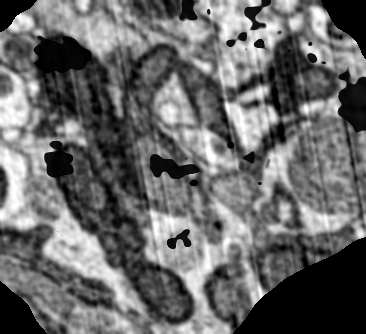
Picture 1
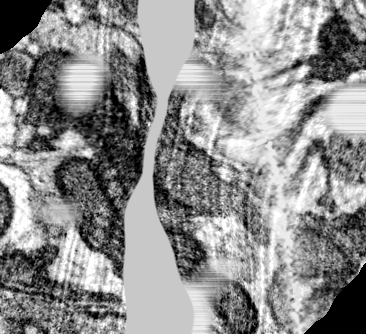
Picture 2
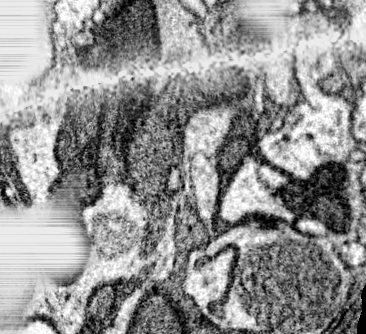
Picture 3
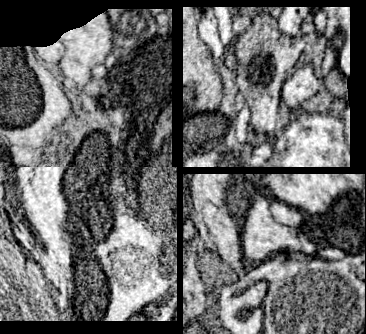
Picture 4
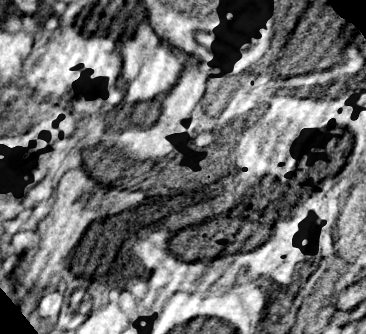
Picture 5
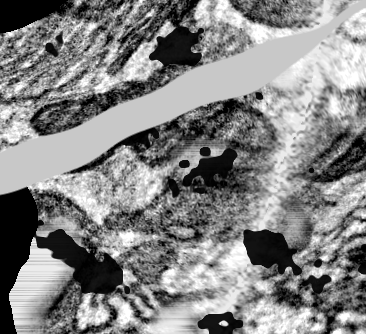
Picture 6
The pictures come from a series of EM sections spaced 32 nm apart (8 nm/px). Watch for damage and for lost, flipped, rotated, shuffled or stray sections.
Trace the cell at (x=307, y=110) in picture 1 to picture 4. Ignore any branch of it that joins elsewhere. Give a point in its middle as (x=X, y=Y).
(x=331, y=253)

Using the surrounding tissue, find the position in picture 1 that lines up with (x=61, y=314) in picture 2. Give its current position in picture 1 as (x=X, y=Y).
(x=53, y=292)

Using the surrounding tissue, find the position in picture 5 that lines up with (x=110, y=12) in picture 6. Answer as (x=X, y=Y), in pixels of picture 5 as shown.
(x=352, y=277)

